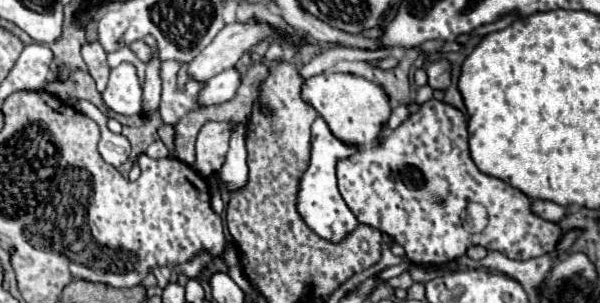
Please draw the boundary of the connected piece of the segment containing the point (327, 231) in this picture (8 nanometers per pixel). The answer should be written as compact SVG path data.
M317 115L317 119L311 125L311 145L313 145L313 149L311 149L311 163L309 163L309 169L305 171L305 175L299 181L299 203L297 203L297 209L299 209L301 217L305 219L305 223L319 237L337 243L345 235L349 235L349 231L353 231L359 223L357 223L357 217L349 211L347 203L343 201L343 197L341 197L341 193L337 189L335 163L337 163L337 159L341 159L345 155L351 155L357 149L351 147L351 145L341 143L331 133L331 129L327 127L325 119L319 117L319 115Z

